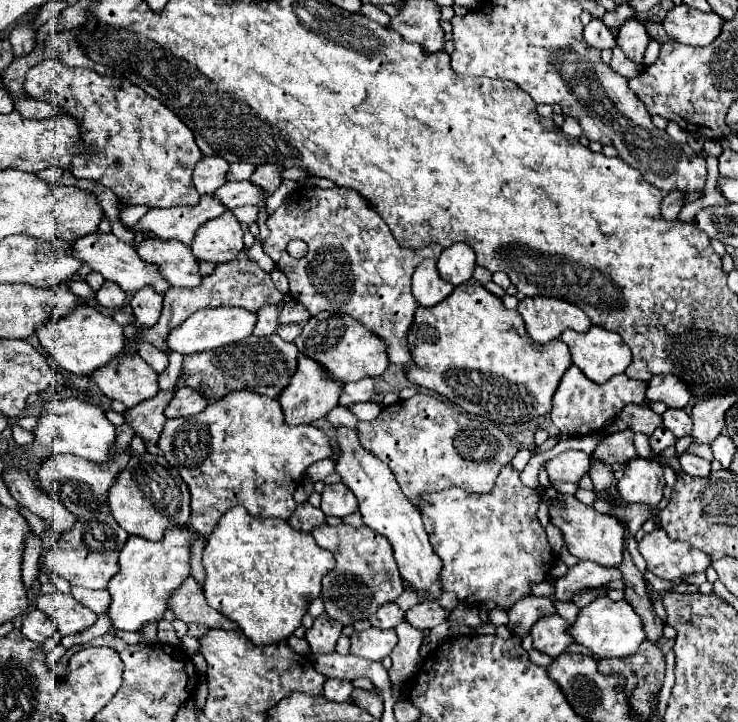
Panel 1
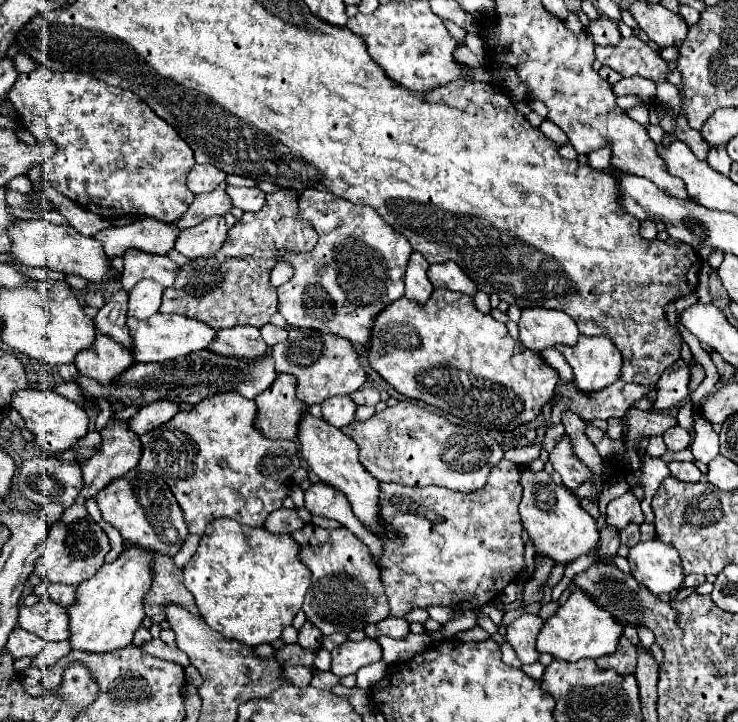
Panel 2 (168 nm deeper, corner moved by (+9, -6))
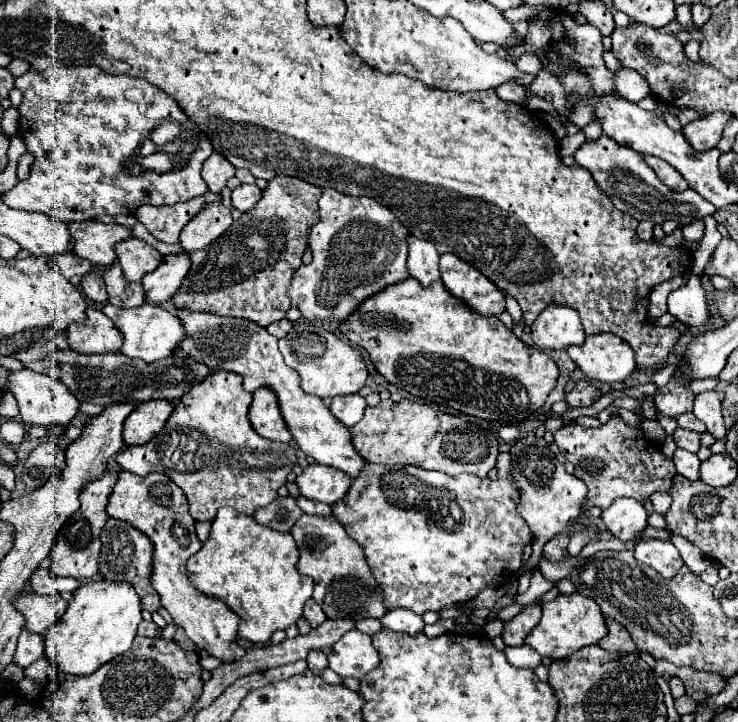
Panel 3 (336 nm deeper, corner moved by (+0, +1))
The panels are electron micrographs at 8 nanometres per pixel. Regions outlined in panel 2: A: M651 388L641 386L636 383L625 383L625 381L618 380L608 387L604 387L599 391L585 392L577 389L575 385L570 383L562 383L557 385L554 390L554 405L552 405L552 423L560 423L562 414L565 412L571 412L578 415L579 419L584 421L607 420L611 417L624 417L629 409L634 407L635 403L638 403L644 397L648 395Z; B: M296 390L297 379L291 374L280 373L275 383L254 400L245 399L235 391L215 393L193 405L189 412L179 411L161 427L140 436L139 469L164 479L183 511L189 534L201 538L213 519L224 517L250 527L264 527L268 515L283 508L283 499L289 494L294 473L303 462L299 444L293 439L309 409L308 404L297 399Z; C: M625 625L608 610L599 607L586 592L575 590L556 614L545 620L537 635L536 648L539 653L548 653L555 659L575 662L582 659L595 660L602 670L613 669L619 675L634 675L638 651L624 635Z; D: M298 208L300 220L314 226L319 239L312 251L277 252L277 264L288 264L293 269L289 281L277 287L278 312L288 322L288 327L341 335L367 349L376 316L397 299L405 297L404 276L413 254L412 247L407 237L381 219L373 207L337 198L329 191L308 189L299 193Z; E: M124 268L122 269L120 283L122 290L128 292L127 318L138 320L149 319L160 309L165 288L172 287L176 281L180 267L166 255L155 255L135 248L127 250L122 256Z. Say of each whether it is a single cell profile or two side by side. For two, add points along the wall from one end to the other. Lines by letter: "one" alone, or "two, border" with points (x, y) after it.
A: one
B: two, border (254, 400), (257, 407), (254, 422), (256, 428), (269, 438), (292, 440)
C: two, border (622, 635), (614, 651), (594, 659)
D: one
E: two, border (165, 287), (151, 278), (144, 278), (128, 292)

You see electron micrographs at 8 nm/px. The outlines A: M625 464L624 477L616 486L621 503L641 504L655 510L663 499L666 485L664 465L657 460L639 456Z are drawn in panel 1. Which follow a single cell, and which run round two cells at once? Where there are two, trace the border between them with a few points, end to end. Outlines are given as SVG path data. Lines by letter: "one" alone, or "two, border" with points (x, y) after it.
A: one

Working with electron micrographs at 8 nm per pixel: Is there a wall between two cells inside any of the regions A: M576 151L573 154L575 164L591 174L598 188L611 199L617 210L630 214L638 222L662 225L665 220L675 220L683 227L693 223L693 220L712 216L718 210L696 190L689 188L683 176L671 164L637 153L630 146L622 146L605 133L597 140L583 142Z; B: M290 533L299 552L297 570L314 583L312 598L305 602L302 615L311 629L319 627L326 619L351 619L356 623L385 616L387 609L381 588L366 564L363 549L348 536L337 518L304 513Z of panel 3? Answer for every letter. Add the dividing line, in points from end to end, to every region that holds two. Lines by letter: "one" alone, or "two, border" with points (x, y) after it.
A: two, border (644, 155), (644, 161), (668, 187), (674, 191), (688, 188)
B: two, border (312, 596), (320, 607), (327, 618)

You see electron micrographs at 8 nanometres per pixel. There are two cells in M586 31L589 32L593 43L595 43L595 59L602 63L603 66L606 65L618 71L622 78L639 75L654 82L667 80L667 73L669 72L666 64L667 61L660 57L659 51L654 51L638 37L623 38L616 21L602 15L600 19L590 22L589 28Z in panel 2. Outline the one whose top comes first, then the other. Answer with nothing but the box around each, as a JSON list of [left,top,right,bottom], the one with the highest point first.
[[586,15,623,46],[595,36,667,82]]

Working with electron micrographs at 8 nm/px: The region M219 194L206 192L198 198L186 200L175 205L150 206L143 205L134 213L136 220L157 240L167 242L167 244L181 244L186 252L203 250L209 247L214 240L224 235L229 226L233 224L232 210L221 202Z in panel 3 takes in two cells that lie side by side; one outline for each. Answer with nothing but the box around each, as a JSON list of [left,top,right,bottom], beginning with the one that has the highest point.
[[134,192,221,244],[178,201,233,253]]

